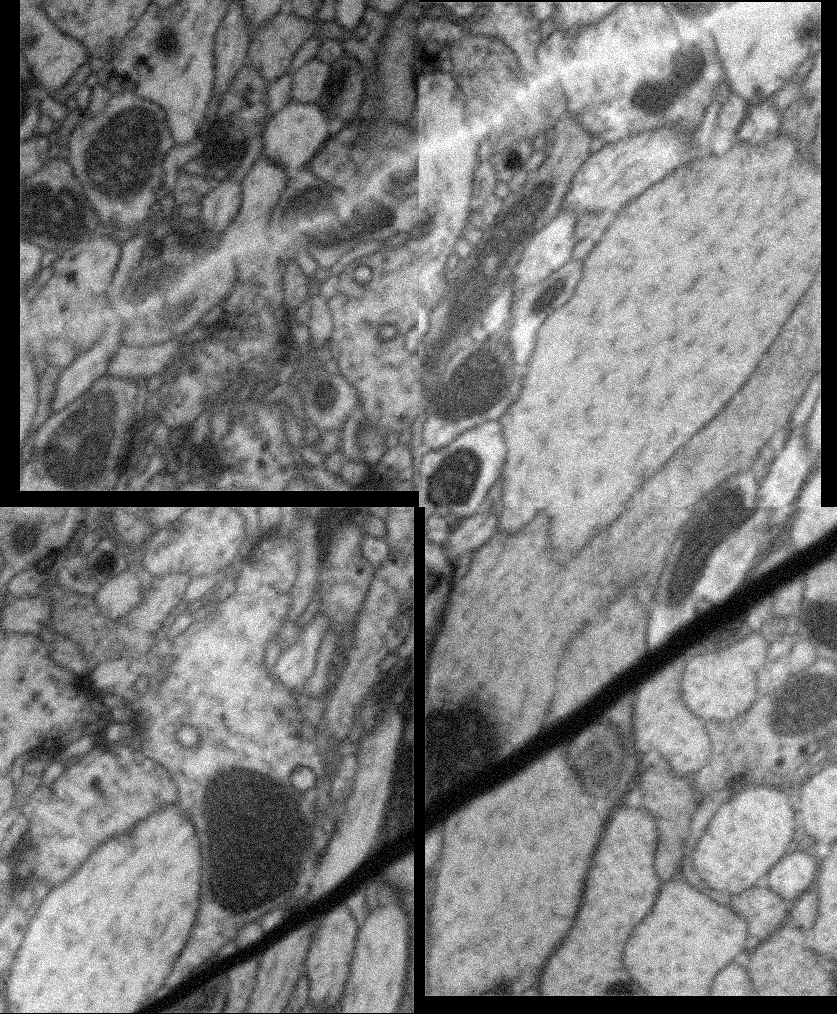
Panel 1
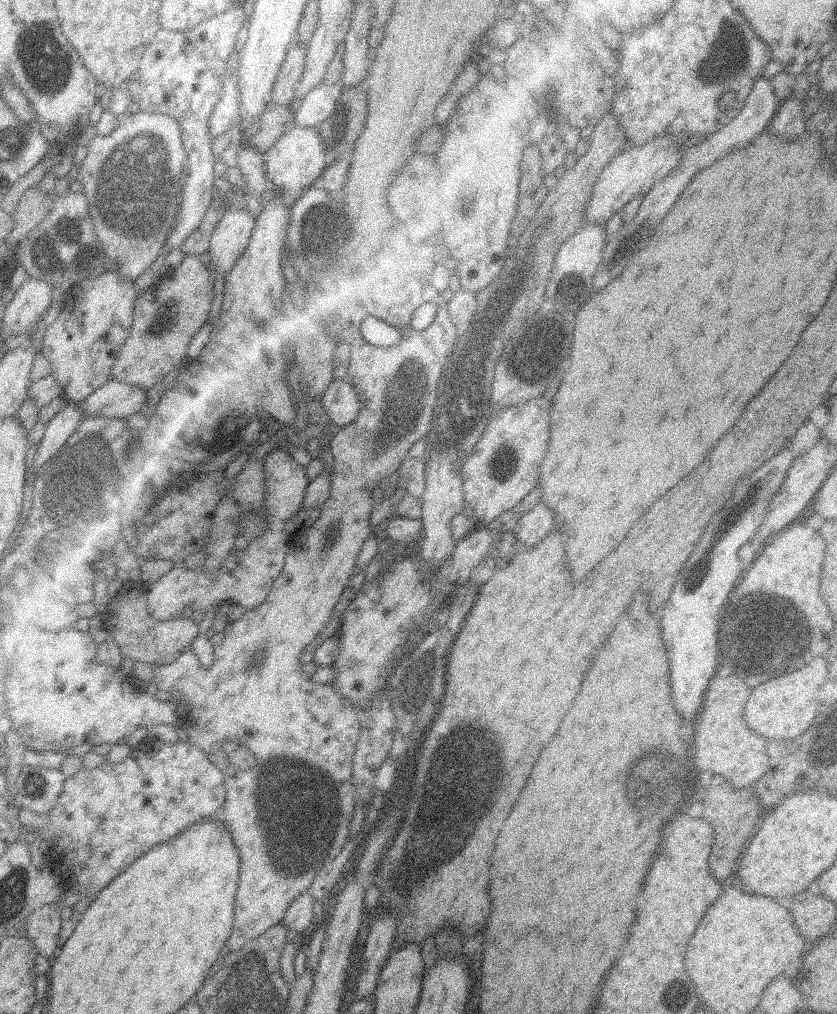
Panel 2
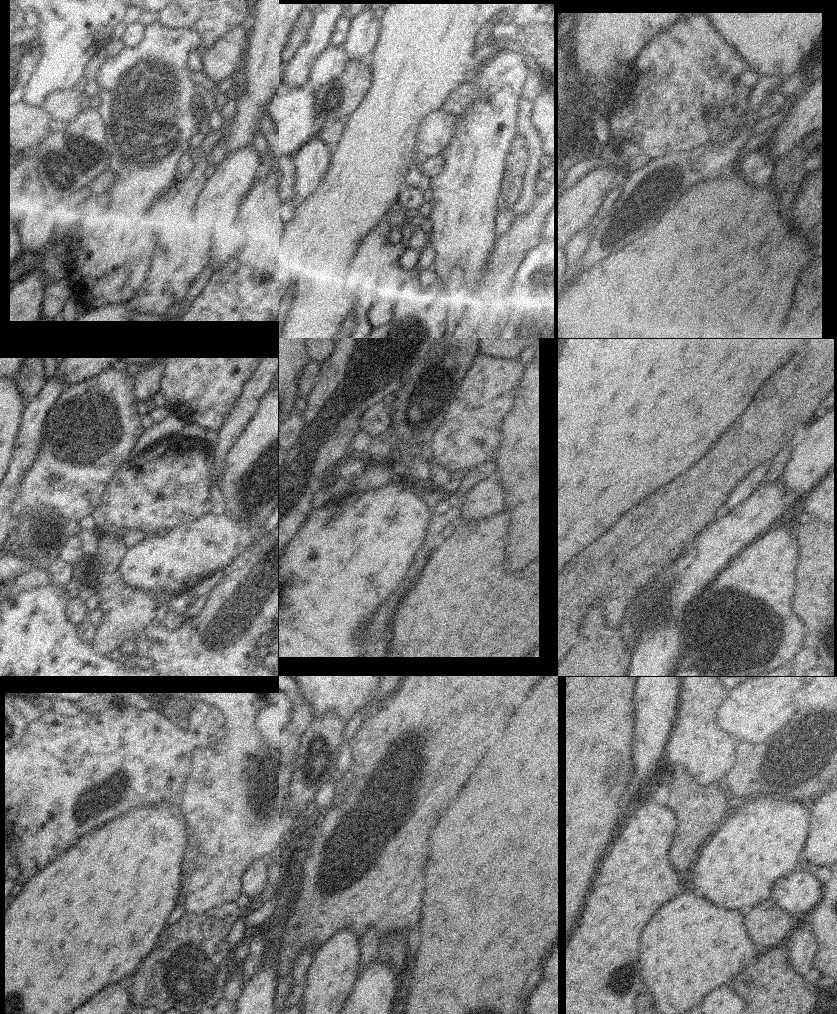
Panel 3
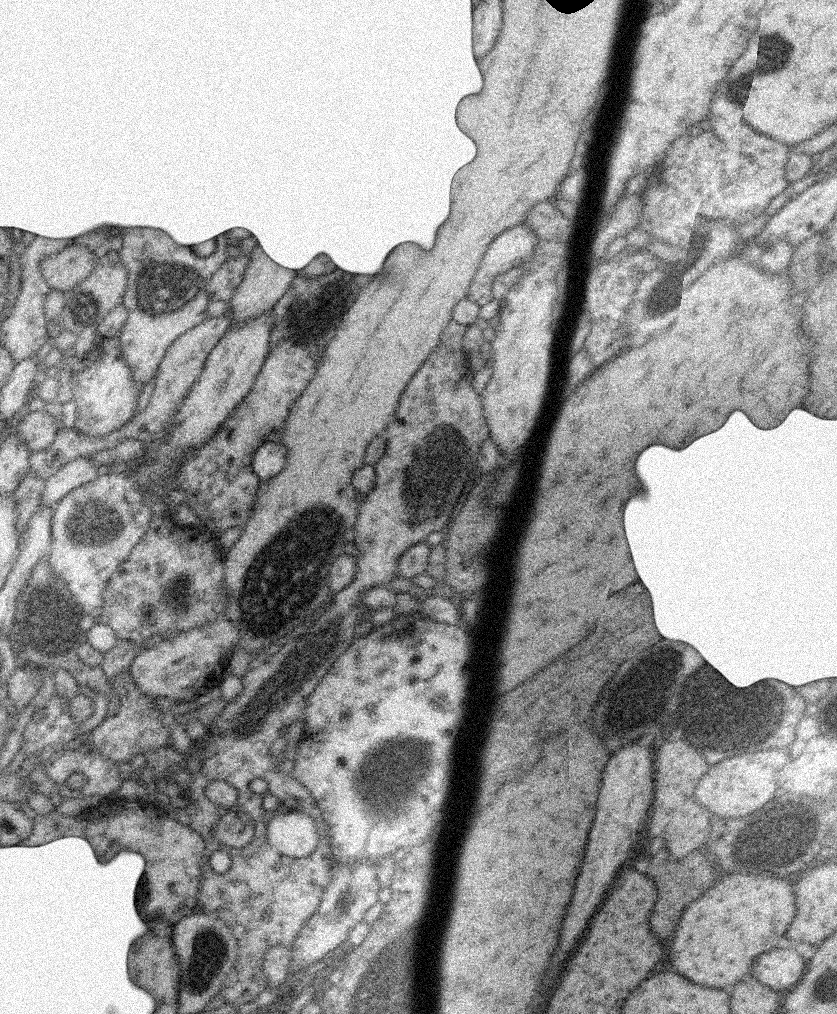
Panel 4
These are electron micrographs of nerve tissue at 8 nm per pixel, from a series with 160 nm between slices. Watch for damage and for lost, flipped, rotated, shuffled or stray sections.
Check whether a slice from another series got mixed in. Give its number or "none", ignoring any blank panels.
none

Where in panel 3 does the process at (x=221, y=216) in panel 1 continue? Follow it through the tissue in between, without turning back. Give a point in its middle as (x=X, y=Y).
(x=220, y=202)

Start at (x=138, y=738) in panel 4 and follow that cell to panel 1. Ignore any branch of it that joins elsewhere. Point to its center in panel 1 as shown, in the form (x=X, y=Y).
(x=77, y=617)

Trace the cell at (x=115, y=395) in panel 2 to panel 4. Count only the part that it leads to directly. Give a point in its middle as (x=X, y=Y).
(x=78, y=472)

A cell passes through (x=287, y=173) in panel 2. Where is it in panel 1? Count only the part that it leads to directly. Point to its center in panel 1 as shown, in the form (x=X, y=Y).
(x=292, y=138)

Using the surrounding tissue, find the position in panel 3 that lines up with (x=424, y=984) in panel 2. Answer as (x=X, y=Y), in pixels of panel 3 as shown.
(x=363, y=949)

